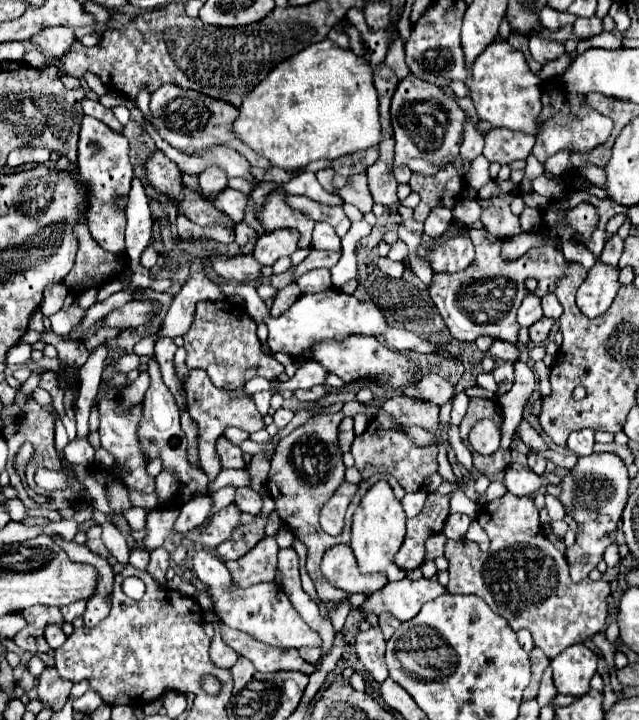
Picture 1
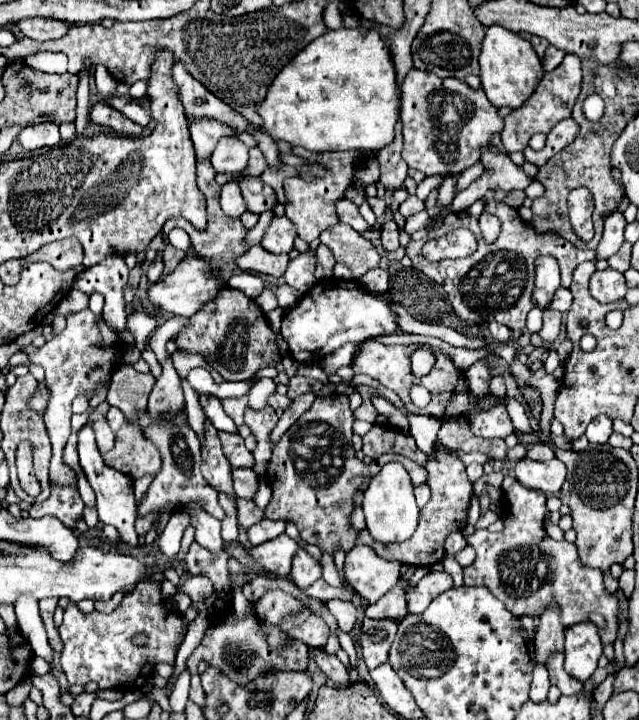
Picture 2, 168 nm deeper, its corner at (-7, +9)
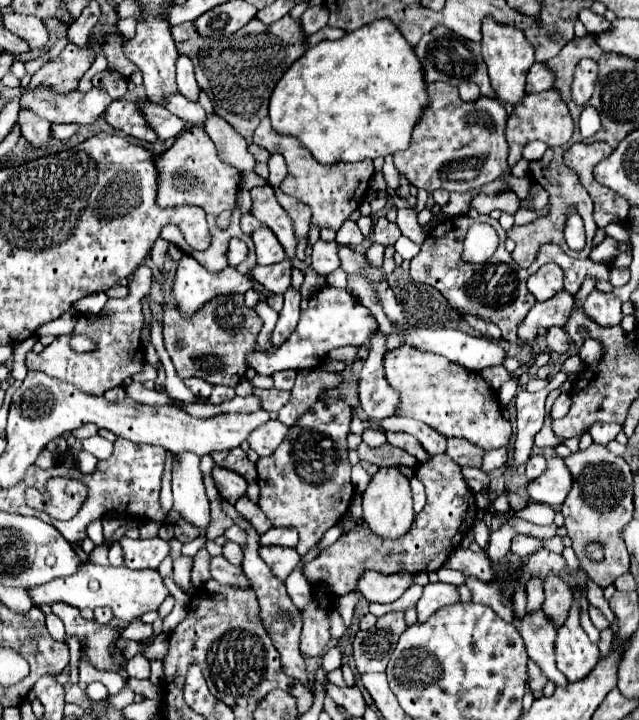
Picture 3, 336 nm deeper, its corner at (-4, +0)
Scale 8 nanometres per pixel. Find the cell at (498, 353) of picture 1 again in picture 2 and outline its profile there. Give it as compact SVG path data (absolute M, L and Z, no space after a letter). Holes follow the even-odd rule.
M487 323L491 335L489 335L489 341L491 343L507 343L511 341L511 329L501 325L501 323Z

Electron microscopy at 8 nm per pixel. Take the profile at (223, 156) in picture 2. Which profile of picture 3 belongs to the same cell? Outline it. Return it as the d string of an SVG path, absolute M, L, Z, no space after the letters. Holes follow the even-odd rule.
M216 112L206 114L206 118L208 122L204 128L216 144L220 158L244 174L252 172L256 166L256 158L248 152L246 140L240 138L240 134L236 134L236 130L232 130L232 126L228 126L228 122L224 122L224 118L220 118Z

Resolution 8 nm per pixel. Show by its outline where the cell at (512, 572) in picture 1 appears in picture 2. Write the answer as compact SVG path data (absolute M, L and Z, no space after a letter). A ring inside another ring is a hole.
M505 477L503 485L503 513L505 527L499 533L475 531L465 541L475 549L475 561L463 569L465 585L487 587L515 617L539 617L549 603L557 603L563 627L589 621L591 613L603 613L605 627L599 629L603 645L609 645L617 637L617 595L609 593L603 585L599 569L587 569L579 565L579 555L573 543L555 541L545 533L545 495L519 485L517 479Z

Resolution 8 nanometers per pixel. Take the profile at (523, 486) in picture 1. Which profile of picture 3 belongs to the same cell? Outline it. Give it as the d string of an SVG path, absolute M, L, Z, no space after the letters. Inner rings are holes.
M550 458L544 474L528 484L528 494L534 502L560 506L572 490L572 474L562 458Z

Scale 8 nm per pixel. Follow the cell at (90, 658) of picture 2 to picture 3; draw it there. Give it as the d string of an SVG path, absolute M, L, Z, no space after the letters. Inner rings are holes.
M56 602L50 608L64 622L68 636L74 634L80 638L80 642L86 640L86 654L98 670L110 670L110 672L124 670L126 658L116 648L118 632L114 628L84 620L80 616L80 610L64 606L64 602Z

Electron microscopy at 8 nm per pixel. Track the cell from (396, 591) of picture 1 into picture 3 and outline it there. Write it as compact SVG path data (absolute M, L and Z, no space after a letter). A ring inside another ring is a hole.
M428 584L418 602L418 622L426 622L436 610L460 602L458 590L452 584Z

